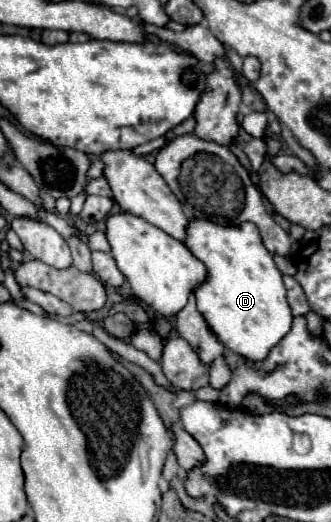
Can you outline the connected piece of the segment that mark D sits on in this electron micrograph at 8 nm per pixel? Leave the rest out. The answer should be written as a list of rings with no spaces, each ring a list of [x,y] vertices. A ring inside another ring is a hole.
[[[204,217],[192,219],[186,225],[186,239],[184,245],[206,265],[206,281],[194,287],[194,297],[198,311],[208,321],[210,329],[216,333],[220,343],[234,351],[236,355],[248,361],[264,361],[268,351],[290,331],[292,313],[286,301],[286,287],[282,283],[282,273],[278,271],[272,253],[264,247],[258,227],[254,223],[240,223],[232,227],[224,227],[212,223]]]

